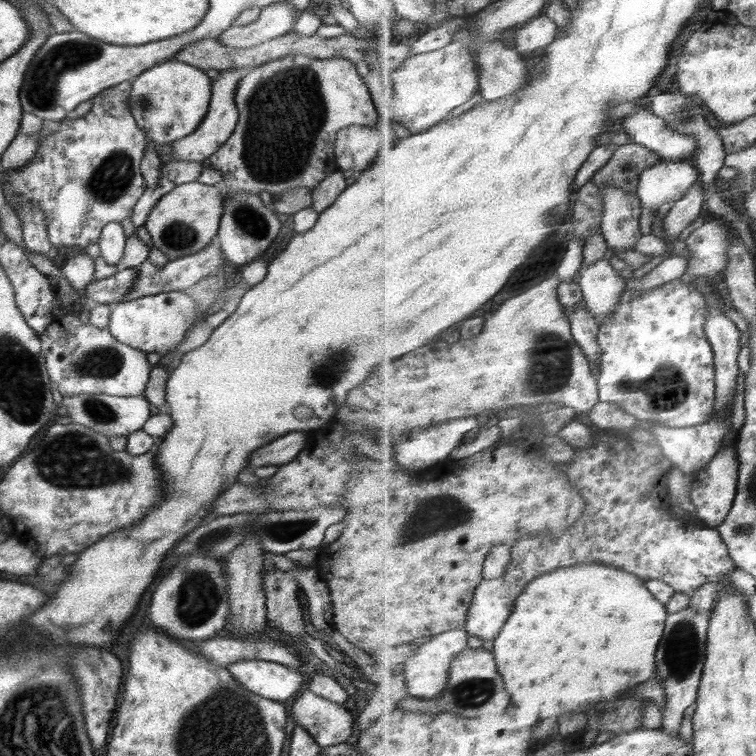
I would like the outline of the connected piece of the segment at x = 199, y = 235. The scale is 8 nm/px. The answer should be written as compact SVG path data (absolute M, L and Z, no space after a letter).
M197 181L180 184L161 196L143 226L150 233L155 248L170 260L182 258L203 250L217 237L219 222L224 213L223 200L224 192L220 186Z

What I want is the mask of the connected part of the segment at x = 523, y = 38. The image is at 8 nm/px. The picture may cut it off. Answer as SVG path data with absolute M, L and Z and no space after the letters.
M542 14L514 30L516 49L520 50L527 58L532 57L538 48L545 49L550 46L558 37L560 30L559 24L556 24L553 18Z

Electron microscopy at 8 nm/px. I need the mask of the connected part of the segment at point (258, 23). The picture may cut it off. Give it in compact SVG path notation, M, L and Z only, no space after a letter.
M278 1L261 8L256 21L246 26L230 26L216 39L232 48L250 48L268 39L290 32L296 20L296 7L292 3Z

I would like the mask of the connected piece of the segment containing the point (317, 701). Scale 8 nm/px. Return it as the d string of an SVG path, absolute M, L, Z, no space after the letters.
M309 689L292 704L292 715L297 725L302 726L310 736L314 737L320 747L345 743L348 738L356 736L355 705L340 706L313 694Z

